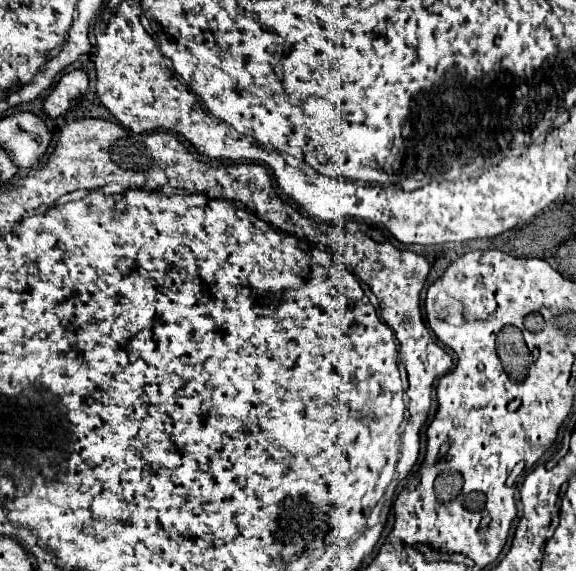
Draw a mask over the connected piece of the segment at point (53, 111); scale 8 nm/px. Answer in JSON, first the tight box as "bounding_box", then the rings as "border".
{"bounding_box":[44,70,88,118],"border":[[[72,70],[64,74],[44,102],[46,116],[50,118],[62,116],[70,108],[70,102],[84,96],[86,90],[88,90],[88,76],[84,70]]]}

